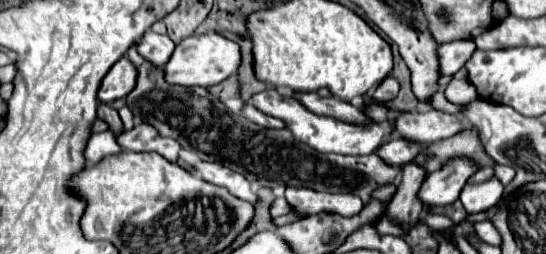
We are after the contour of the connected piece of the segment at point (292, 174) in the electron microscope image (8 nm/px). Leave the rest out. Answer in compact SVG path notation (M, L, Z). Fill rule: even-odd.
M137 45L127 51L127 57L139 71L137 87L125 97L133 115L143 123L153 125L163 137L179 141L183 149L195 151L203 161L223 163L225 167L245 175L251 183L273 187L277 181L283 181L289 187L309 187L327 193L351 191L367 203L377 185L391 183L397 177L397 169L385 165L375 153L365 157L317 153L305 143L291 139L287 129L265 129L241 115L229 113L227 107L205 87L181 87L167 83L163 67L155 67L139 55Z

